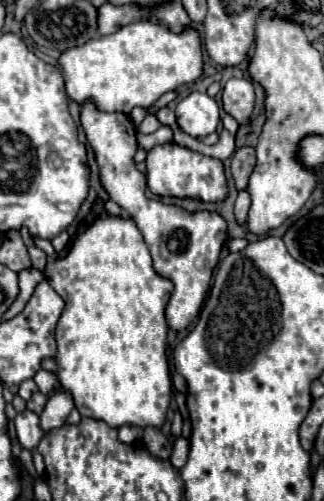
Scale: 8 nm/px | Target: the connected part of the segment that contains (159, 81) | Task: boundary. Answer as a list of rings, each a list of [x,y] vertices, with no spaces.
[[[137,20],[115,34],[99,36],[83,46],[67,48],[57,58],[67,98],[79,106],[93,100],[97,110],[129,114],[135,106],[149,106],[159,96],[201,76],[201,40],[195,30],[173,34],[167,26]]]

